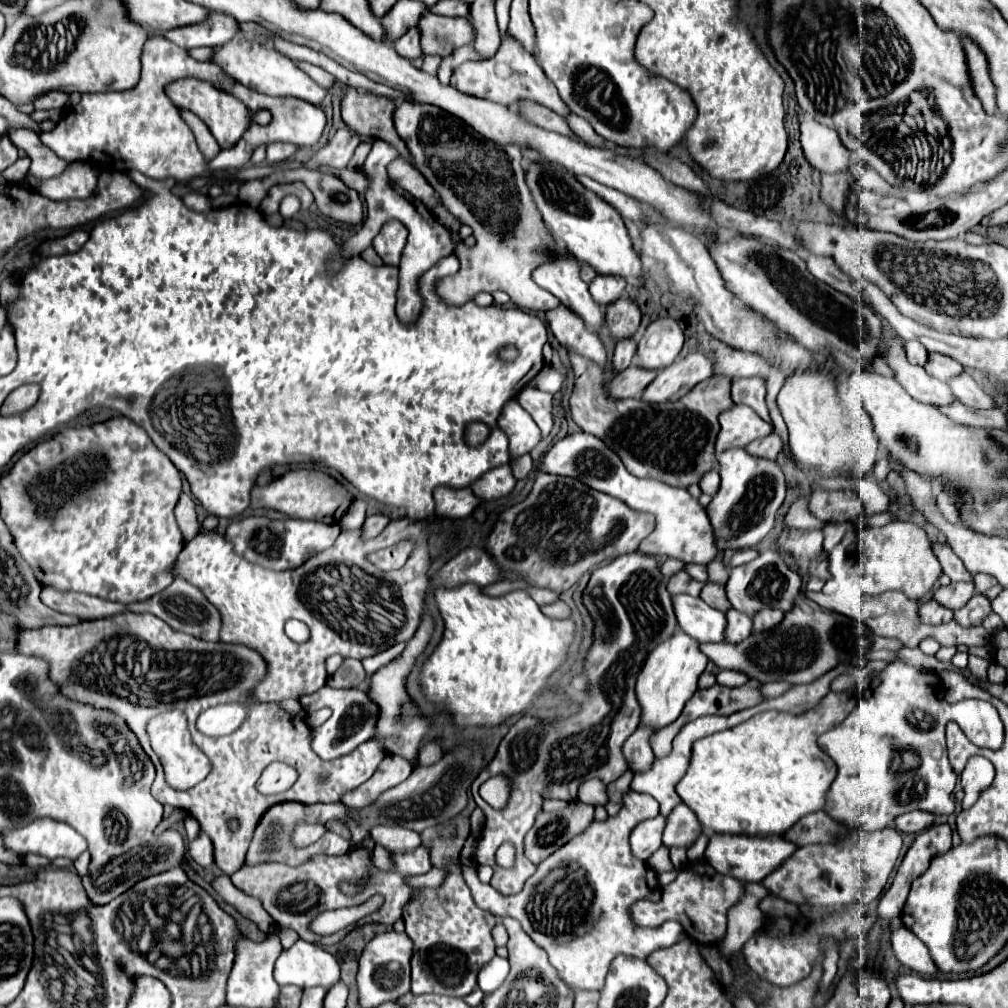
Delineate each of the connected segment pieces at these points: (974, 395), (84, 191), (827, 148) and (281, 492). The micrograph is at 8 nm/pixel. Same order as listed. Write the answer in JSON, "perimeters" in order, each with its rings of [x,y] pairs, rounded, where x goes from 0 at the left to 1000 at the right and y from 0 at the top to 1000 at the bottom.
{"perimeters":[[[[954,370],[948,376],[940,378],[944,390],[958,402],[958,404],[966,404],[966,406],[986,406],[988,398],[984,392],[980,392],[976,386],[972,386],[968,382],[968,378],[964,376],[962,370]]],[[[69,162],[69,166],[52,178],[36,178],[34,174],[26,172],[24,176],[34,189],[40,193],[63,199],[63,197],[82,197],[88,195],[95,187],[95,170],[85,162]]],[[[802,114],[794,122],[794,142],[800,160],[813,172],[843,168],[843,150],[833,142],[831,132],[813,124]]],[[[310,465],[286,467],[284,471],[276,473],[264,483],[252,483],[250,495],[248,495],[250,505],[272,505],[292,515],[312,515],[319,519],[333,519],[333,513],[339,515],[347,499],[349,497],[343,491],[343,487],[333,483],[333,477],[329,473],[317,467],[310,467]]]]}

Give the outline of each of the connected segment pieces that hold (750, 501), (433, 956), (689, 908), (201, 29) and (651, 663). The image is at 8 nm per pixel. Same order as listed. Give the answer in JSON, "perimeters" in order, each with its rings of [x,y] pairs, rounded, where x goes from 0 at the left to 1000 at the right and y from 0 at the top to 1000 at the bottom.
{"perimeters":[[[[722,445],[712,451],[712,459],[716,479],[700,503],[710,543],[712,547],[748,543],[768,525],[768,511],[780,491],[778,469],[770,457],[746,453],[740,445]]],[[[476,824],[464,828],[460,840],[456,842],[454,856],[442,858],[442,870],[437,880],[417,880],[415,888],[407,892],[399,904],[403,916],[403,928],[411,934],[409,949],[409,985],[433,985],[446,989],[462,989],[472,981],[472,967],[480,955],[484,955],[492,945],[488,932],[488,920],[492,910],[476,902],[458,872],[458,860],[466,856],[472,860],[470,844],[476,832]]],[[[690,854],[677,860],[675,868],[657,882],[655,896],[633,894],[627,900],[627,912],[633,918],[655,918],[657,914],[671,912],[690,934],[714,934],[720,928],[720,906],[734,892],[734,888],[736,876],[732,872],[712,868],[700,854]]],[[[208,11],[208,19],[204,19],[204,23],[169,29],[163,33],[163,37],[181,49],[220,47],[220,43],[226,43],[236,37],[236,21],[232,21],[228,15]]],[[[675,624],[669,628],[669,632],[665,632],[655,642],[651,642],[643,650],[639,662],[633,670],[633,678],[631,678],[631,693],[637,703],[635,719],[645,721],[645,723],[655,723],[655,721],[661,721],[667,715],[671,715],[679,697],[690,688],[692,674],[698,668],[700,658],[702,658],[702,654],[692,644],[692,636],[679,630]]]]}

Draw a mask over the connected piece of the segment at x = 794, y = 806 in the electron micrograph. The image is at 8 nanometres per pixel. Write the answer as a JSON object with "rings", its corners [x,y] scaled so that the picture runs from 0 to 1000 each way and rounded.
{"rings":[[[823,686],[812,701],[796,709],[780,709],[772,705],[758,705],[746,713],[730,719],[726,723],[708,727],[688,737],[687,755],[683,767],[671,779],[677,795],[690,807],[698,824],[704,826],[730,826],[730,828],[776,828],[782,824],[796,809],[813,805],[817,801],[817,789],[829,771],[829,759],[812,741],[812,729],[823,725],[839,713],[839,709],[849,701],[849,691],[843,688]]]}

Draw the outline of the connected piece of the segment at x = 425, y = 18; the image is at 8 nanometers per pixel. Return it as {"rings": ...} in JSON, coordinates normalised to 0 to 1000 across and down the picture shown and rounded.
{"rings":[[[425,11],[425,15],[419,15],[415,21],[415,29],[419,31],[419,51],[437,57],[470,41],[470,27],[460,17],[438,17]]]}

